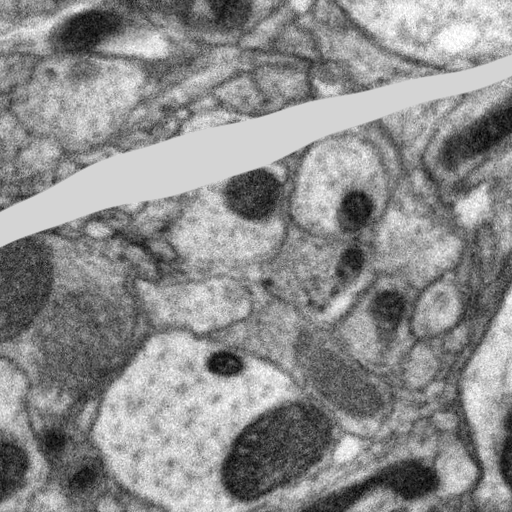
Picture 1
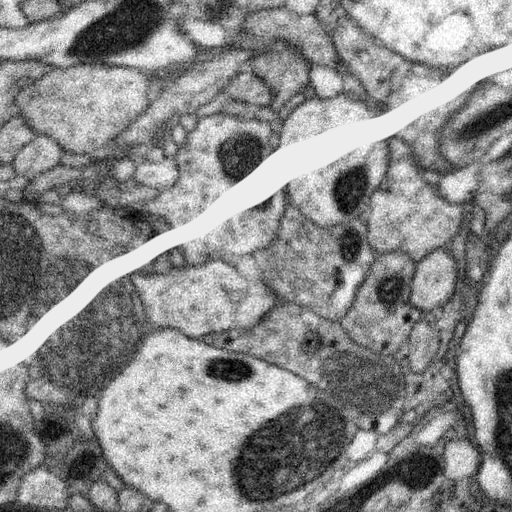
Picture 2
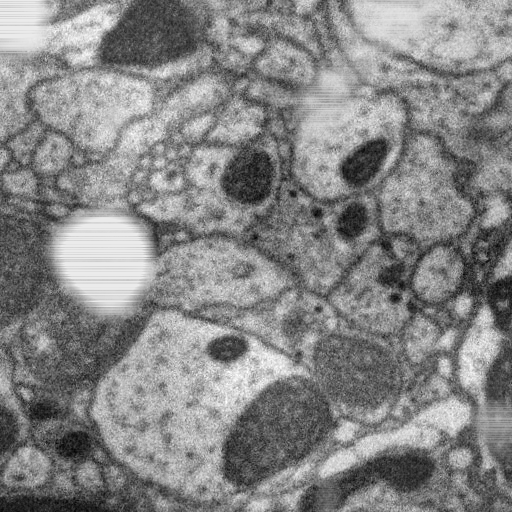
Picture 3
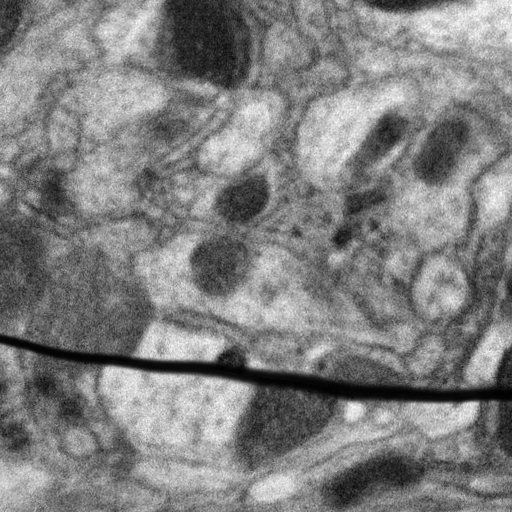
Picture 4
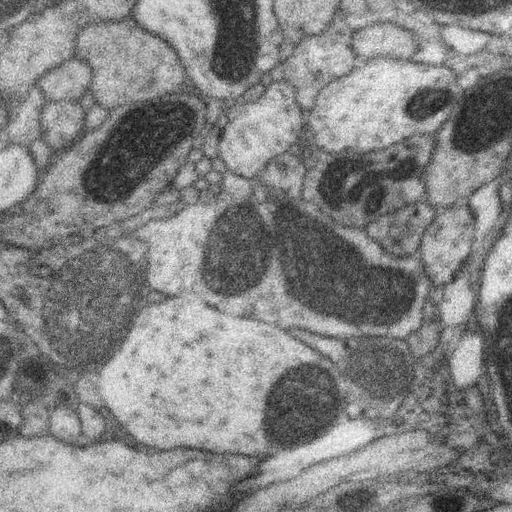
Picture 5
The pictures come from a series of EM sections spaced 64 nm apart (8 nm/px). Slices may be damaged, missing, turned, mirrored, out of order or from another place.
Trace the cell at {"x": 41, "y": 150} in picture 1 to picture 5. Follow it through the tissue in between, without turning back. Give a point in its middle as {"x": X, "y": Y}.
{"x": 71, "y": 81}

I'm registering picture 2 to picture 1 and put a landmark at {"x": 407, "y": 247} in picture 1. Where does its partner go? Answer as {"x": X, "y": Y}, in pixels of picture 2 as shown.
{"x": 397, "y": 231}

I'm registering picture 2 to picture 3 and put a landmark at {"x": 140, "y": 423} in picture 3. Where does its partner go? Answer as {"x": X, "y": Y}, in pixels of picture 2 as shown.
{"x": 145, "y": 436}

